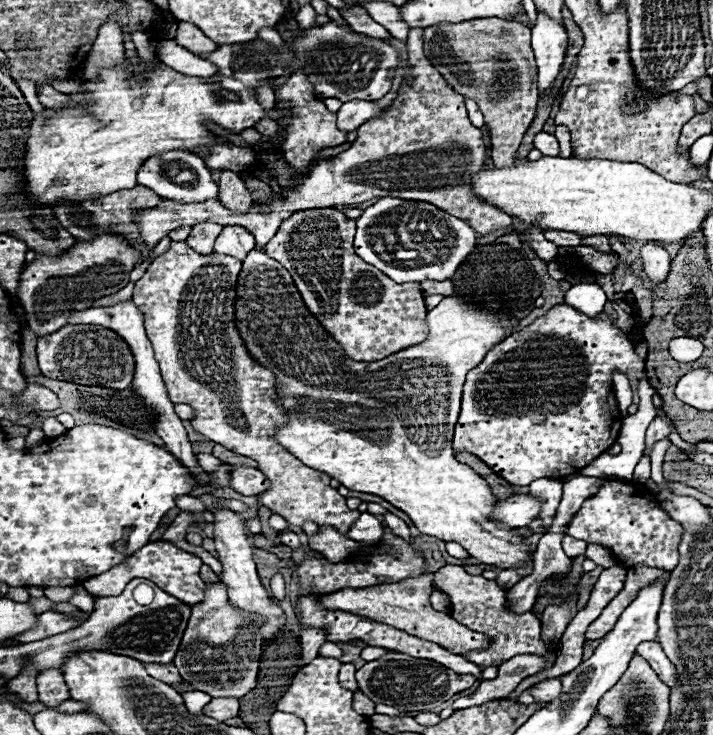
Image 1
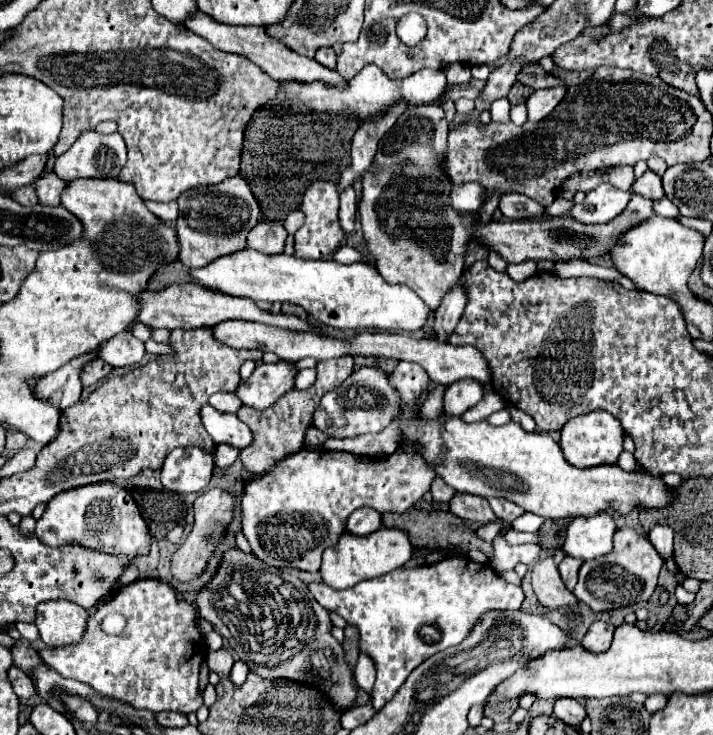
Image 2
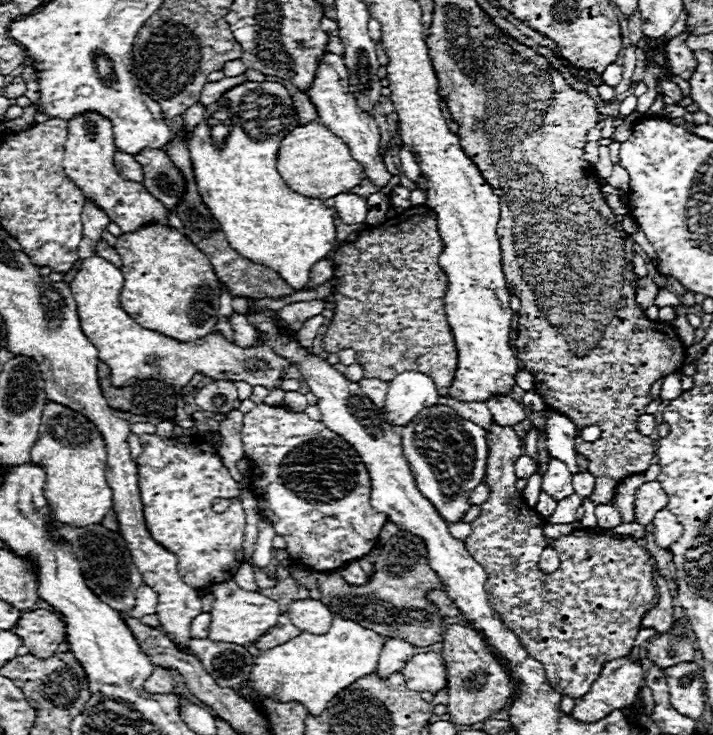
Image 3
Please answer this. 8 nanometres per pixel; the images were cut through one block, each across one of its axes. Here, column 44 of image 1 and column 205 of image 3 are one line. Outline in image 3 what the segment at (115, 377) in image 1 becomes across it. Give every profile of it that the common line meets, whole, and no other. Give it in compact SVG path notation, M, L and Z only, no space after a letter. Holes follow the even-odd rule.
M92 256L82 262L80 272L70 284L72 296L76 298L78 318L82 332L96 344L98 356L110 366L110 382L116 388L132 386L138 380L164 380L166 384L180 390L186 386L196 372L212 380L248 382L250 386L264 386L268 390L280 388L290 362L278 356L260 336L256 336L254 346L240 348L236 342L228 342L220 332L202 336L194 342L178 342L160 332L142 328L130 314L120 306L120 288L124 286L124 274L104 258Z

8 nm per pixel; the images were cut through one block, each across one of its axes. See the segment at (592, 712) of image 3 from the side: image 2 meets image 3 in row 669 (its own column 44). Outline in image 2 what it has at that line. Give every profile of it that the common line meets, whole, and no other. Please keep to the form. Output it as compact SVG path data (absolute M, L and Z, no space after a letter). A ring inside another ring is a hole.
M68 600L42 602L36 608L36 626L40 630L40 638L50 648L78 644L84 638L88 626L88 612Z

